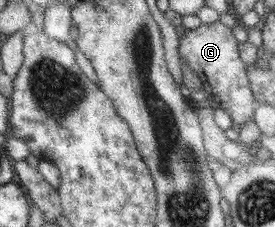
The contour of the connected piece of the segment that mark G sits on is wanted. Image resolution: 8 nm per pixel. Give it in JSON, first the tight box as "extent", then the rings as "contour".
{"extent":[178,21,258,129],"contour":[[[217,21],[212,24],[200,24],[193,30],[185,29],[183,36],[178,38],[178,44],[180,60],[202,78],[215,106],[228,113],[233,127],[236,129],[239,125],[249,123],[258,103],[254,102],[248,85],[247,66],[239,59],[239,43],[232,34],[231,24]]]}

